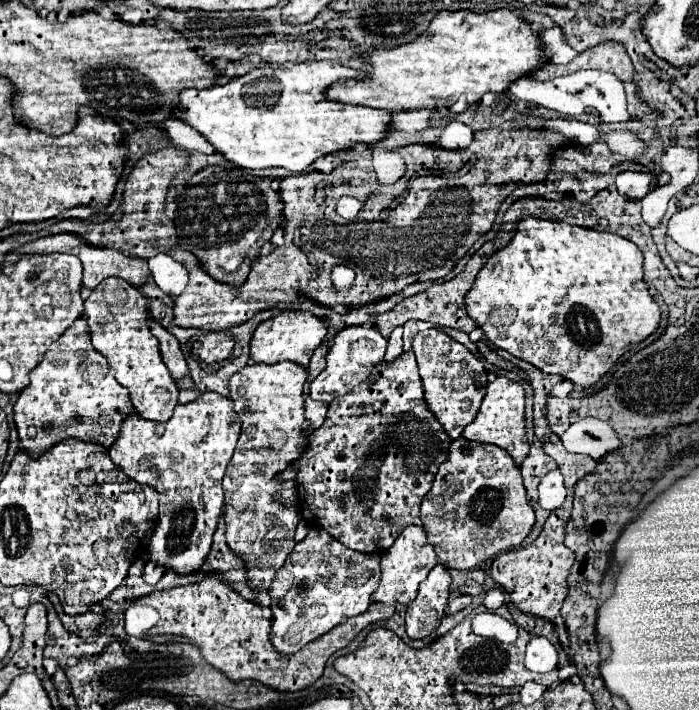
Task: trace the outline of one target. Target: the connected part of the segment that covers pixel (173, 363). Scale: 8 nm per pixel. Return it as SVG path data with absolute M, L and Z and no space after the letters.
M152 322L150 328L152 328L152 334L160 342L160 352L162 352L162 358L164 358L166 368L170 370L170 374L172 374L174 380L180 380L182 376L188 374L190 368L186 364L186 358L182 356L182 350L180 350L178 340L166 328L162 328L158 322Z

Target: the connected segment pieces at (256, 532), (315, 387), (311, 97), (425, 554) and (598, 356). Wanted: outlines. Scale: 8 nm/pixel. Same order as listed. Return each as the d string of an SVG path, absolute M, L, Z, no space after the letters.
M288 360L274 365L248 363L230 378L230 398L234 400L234 410L242 418L242 432L224 474L226 542L244 558L250 588L260 584L268 588L276 570L284 564L296 544L294 530L300 522L300 512L298 508L286 508L276 500L274 494L280 488L280 482L274 482L274 476L286 470L306 444L306 436L302 434L304 382L306 370Z
M346 326L334 336L334 344L326 354L326 368L312 380L310 398L316 402L332 402L338 396L344 396L354 386L368 380L370 372L384 362L386 354L386 338L376 328L366 326Z
M316 60L292 68L254 68L222 86L182 90L176 112L234 166L254 170L278 166L298 174L324 154L350 148L354 142L374 144L384 138L390 112L324 100L324 90L332 82L362 76L362 70Z
M410 526L404 528L400 532L400 536L396 538L396 542L382 554L380 558L380 568L382 568L382 576L380 576L380 584L378 590L374 592L374 602L380 604L410 604L416 598L418 592L418 584L422 580L426 580L428 572L438 564L434 548L430 546L430 542L426 540L426 532L422 526Z
M522 218L516 224L516 232L514 238L510 240L508 246L504 246L502 250L494 252L488 262L484 264L484 268L478 272L474 286L470 288L470 292L466 294L466 310L472 316L472 320L482 328L484 336L496 346L502 348L506 352L510 352L512 356L526 360L530 364L534 364L536 368L540 368L544 374L558 374L578 386L592 386L596 384L616 362L618 358L634 348L640 340L648 338L660 324L660 308L654 302L654 298L648 294L648 286L644 282L644 270L642 270L642 252L638 250L638 246L618 234L608 234L608 232L598 232L598 230L590 230L590 228L578 228L572 224L564 224L558 220L536 220L536 218Z

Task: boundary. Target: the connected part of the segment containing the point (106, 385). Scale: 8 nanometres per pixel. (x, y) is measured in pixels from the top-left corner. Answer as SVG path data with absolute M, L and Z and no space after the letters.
M78 318L50 346L42 364L30 372L30 384L20 392L14 404L14 422L20 436L20 448L38 456L60 440L86 436L88 424L98 426L98 438L104 434L104 448L108 448L116 440L120 422L130 414L130 410L132 402L128 390L118 384L106 358L102 358L92 346L86 320Z

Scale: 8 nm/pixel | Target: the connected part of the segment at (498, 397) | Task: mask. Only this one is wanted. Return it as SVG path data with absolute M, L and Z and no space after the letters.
M498 376L486 386L486 396L480 404L478 416L474 418L472 424L468 424L462 432L464 438L474 440L474 442L486 442L486 444L496 444L514 458L516 464L522 464L522 460L528 454L528 440L526 440L526 422L524 422L524 390L520 384Z

